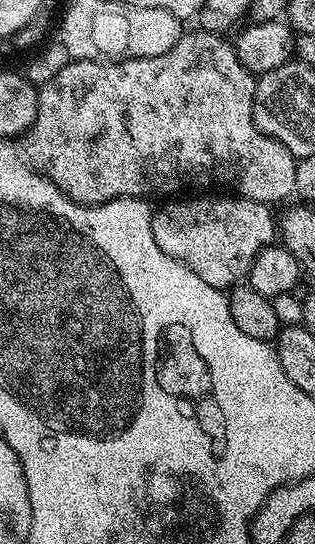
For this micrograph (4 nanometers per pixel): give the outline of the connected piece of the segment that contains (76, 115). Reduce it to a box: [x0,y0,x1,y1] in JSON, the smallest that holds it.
[23,30,297,206]

